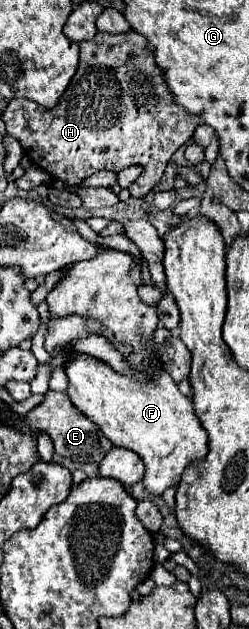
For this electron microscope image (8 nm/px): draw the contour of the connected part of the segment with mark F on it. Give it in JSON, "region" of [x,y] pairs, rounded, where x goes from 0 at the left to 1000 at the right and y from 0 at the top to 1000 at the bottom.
{"region":[[[197,499],[181,556],[213,566],[229,563],[229,556],[245,556],[269,569],[261,595],[277,601],[277,636],[365,671],[382,671],[462,709],[550,719],[590,741],[574,760],[582,776],[614,785],[655,785],[663,776],[719,766],[735,747],[775,731],[807,731],[831,722],[831,687],[791,671],[767,636],[719,623],[711,610],[671,591],[631,588],[606,604],[542,604],[462,591],[438,579],[406,576],[398,569],[293,556],[301,541],[349,537],[349,531],[422,534],[494,563],[494,569],[510,569],[534,560],[518,550],[470,544],[398,512],[309,499],[261,506]]]}

